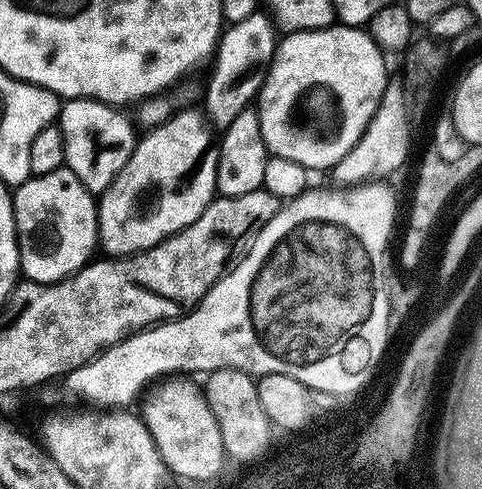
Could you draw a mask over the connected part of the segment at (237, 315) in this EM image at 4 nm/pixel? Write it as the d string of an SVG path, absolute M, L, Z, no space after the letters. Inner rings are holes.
M368 182L364 185L346 186L345 188L333 187L337 189L306 189L299 196L290 198L284 205L273 213L271 219L263 227L254 232L252 239L248 242L249 249L237 263L236 261L222 274L211 290L203 297L193 310L190 310L180 318L164 322L166 341L157 344L154 349L148 350L148 359L153 361L153 378L163 377L165 373L187 373L189 371L205 371L212 373L224 370L229 366L238 364L239 359L250 361L255 367L263 367L263 371L268 373L279 373L297 380L297 373L293 373L293 366L288 358L280 358L277 354L266 352L264 345L260 342L257 330L254 327L253 317L250 314L250 291L253 289L254 281L258 277L259 271L265 266L275 247L297 226L305 225L307 222L327 222L337 226L345 227L355 238L359 239L362 245L381 245L381 249L373 249L373 253L388 254L391 239L391 229L397 213L397 199L394 193L386 186L386 182Z

